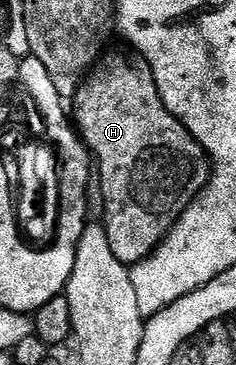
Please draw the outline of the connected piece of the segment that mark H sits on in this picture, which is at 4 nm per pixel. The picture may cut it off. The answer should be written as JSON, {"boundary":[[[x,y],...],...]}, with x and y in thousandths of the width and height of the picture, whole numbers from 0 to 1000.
{"boundary":[[[466,142],[377,192],[318,268],[318,351],[360,389],[360,405],[403,433],[403,463],[432,474],[449,556],[436,614],[470,655],[470,688],[487,688],[487,710],[559,732],[665,685],[818,542],[869,521],[894,482],[894,444],[886,422],[801,367],[792,348],[708,304],[627,167],[576,142],[542,142]]]}

